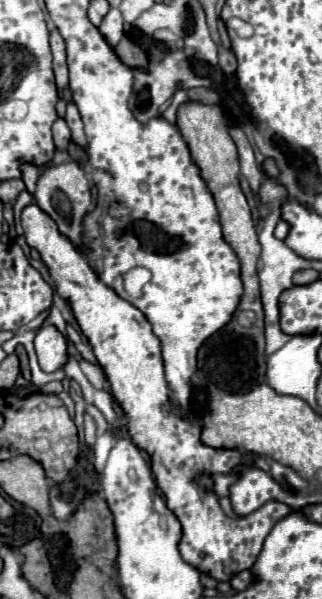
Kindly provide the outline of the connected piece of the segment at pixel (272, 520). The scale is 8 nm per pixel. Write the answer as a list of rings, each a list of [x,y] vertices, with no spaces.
[[[35,201],[21,211],[21,225],[29,247],[39,251],[57,293],[69,303],[73,317],[111,381],[113,395],[127,413],[131,439],[153,457],[151,471],[155,481],[165,495],[167,507],[183,525],[183,539],[179,545],[183,559],[217,581],[229,581],[233,573],[251,569],[267,533],[277,521],[291,513],[291,507],[271,500],[247,517],[231,519],[223,513],[217,495],[213,493],[211,473],[231,473],[235,465],[243,463],[243,453],[239,449],[213,449],[201,443],[201,427],[179,419],[171,411],[161,345],[151,331],[149,321],[137,307],[99,281],[79,249],[59,233],[57,223],[53,223]]]

